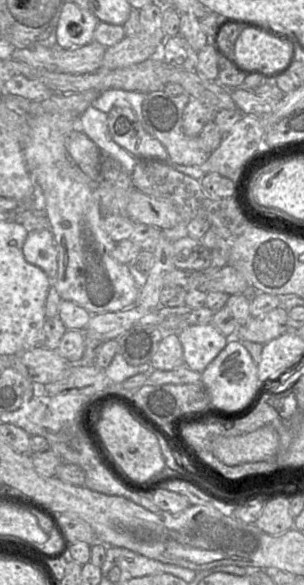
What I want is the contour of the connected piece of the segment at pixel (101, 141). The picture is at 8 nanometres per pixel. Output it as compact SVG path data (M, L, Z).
M90 106L77 119L78 129L99 147L103 155L116 160L126 173L130 174L133 171L138 160L141 159L137 159L112 140L108 132L105 112Z

